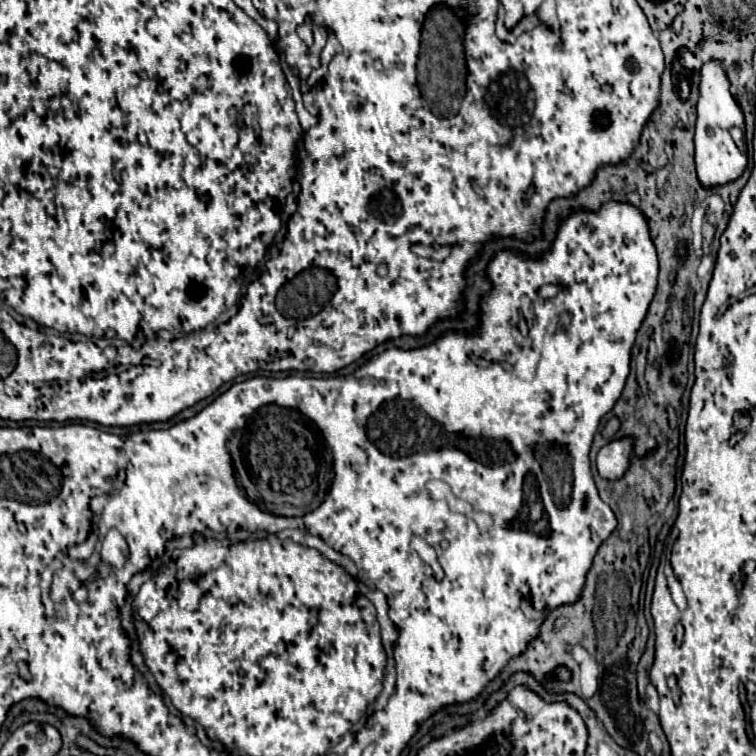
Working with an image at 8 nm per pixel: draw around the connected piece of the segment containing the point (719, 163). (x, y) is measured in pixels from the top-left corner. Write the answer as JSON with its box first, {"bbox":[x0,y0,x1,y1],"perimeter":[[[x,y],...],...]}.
{"bbox":[694,61,746,187],"perimeter":[[[718,61],[706,63],[702,67],[702,81],[700,81],[700,99],[698,99],[698,121],[695,124],[694,146],[696,175],[702,187],[720,187],[730,181],[736,181],[746,165],[746,153],[742,153],[730,137],[732,127],[744,129],[744,117],[738,107],[736,97],[730,93],[728,77]]]}

